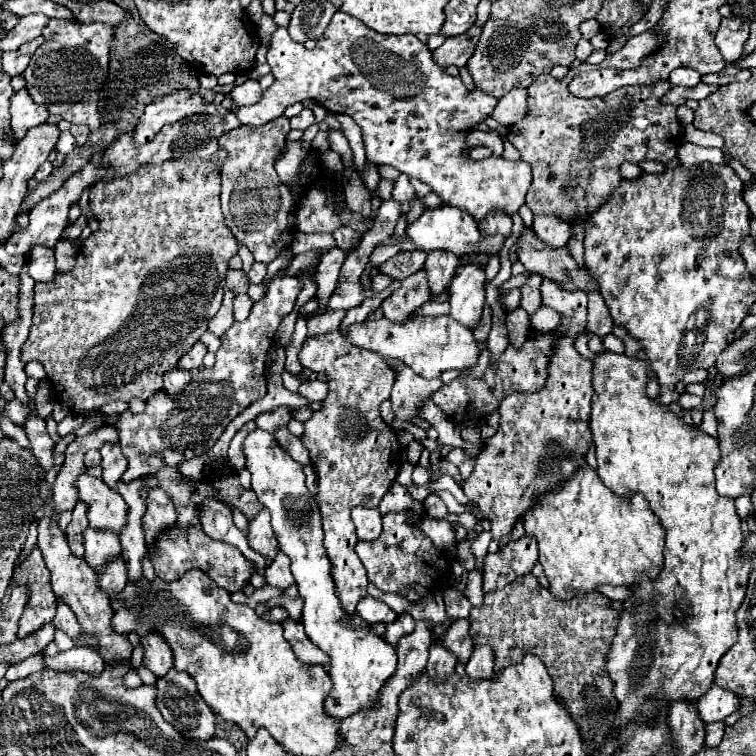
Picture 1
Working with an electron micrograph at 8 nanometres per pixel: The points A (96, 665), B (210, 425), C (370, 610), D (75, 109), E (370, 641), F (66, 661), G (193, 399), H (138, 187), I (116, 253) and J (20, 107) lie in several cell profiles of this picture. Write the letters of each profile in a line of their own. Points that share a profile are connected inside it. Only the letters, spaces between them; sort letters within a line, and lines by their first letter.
A F
B G
C
D
E
H I
J

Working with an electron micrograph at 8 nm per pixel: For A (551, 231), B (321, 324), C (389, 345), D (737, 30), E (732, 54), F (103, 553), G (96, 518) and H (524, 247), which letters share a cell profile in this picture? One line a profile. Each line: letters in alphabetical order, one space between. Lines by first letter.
A
B
C
D E
F
G
H

